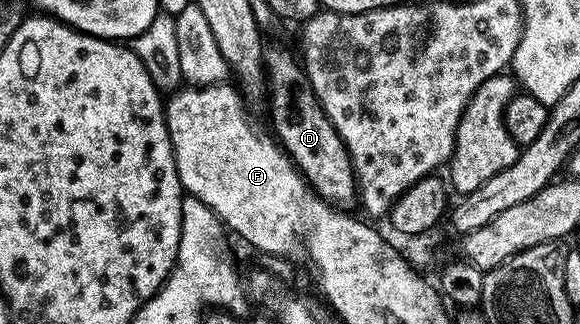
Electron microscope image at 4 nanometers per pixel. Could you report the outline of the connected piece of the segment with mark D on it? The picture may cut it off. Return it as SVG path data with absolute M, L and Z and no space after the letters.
M270 43L265 49L265 74L269 120L273 123L271 132L277 143L321 199L338 210L352 209L352 204L359 200L353 163L335 126L331 126L323 106L315 98L300 59L283 45Z

